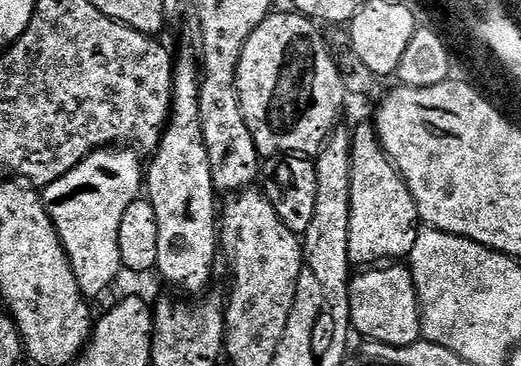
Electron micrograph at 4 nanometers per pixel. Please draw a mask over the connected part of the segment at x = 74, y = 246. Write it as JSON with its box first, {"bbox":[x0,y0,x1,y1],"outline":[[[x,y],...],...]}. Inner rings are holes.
{"bbox":[42,147,142,299],"outline":[[[105,147],[103,149],[97,149],[96,152],[91,153],[88,158],[82,163],[73,165],[72,170],[66,175],[62,175],[54,183],[43,186],[42,189],[42,200],[47,208],[48,217],[52,221],[52,225],[56,228],[56,234],[60,237],[60,248],[63,249],[65,256],[68,259],[68,265],[72,269],[72,274],[80,292],[85,298],[93,299],[99,293],[104,293],[112,285],[112,280],[115,279],[119,273],[122,273],[122,266],[120,264],[120,252],[118,251],[118,227],[122,223],[122,215],[126,215],[126,207],[130,207],[130,203],[134,203],[138,200],[142,193],[142,161],[138,158],[137,150],[132,147]]]}

